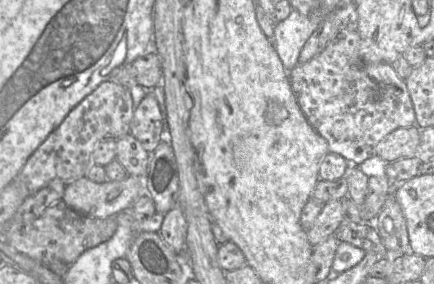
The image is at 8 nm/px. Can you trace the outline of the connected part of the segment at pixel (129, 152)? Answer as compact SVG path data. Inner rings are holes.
M131 134L117 140L116 159L122 164L128 175L147 176L149 152Z

